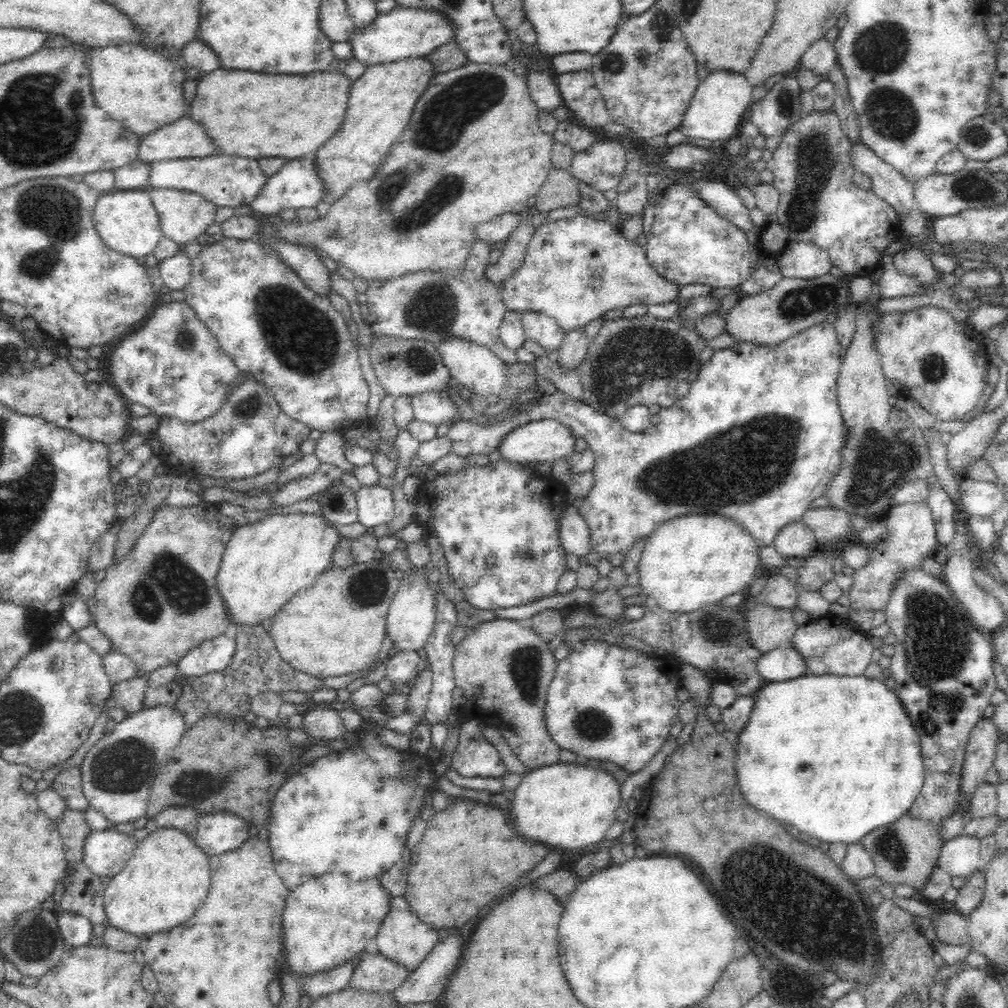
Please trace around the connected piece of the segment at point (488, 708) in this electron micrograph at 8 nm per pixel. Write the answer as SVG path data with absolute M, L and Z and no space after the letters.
M498 618L484 622L469 630L466 637L455 646L455 683L458 688L464 690L465 698L468 698L457 710L465 720L480 718L482 722L482 714L488 716L488 722L492 722L492 726L496 726L502 732L514 754L530 770L556 764L561 748L554 743L545 723L545 699L556 667L557 660L554 659L554 653L548 649L548 642L538 636L532 628L522 628L514 620Z

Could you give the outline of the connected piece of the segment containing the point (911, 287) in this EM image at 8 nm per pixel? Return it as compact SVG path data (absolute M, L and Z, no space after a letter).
M892 255L884 256L883 263L885 273L876 284L877 290L881 292L881 298L916 295L921 284L913 276L900 273L893 265Z

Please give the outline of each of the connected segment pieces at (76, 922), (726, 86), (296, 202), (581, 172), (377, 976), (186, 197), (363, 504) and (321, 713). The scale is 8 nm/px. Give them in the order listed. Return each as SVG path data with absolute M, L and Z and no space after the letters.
M59 909L56 917L66 951L72 947L88 945L92 936L91 922L85 916Z
M721 69L711 72L694 92L681 123L683 134L688 140L704 139L712 143L728 141L734 136L739 136L738 126L742 124L742 116L753 104L752 89L753 87L746 81L743 74Z
M311 156L287 161L278 172L271 174L266 184L249 204L256 216L276 216L287 209L315 208L324 196L320 174L317 172L316 162Z
M601 139L587 150L576 153L568 171L573 177L604 193L616 190L626 174L624 170L631 156L620 141Z
M365 950L358 956L348 987L369 993L393 993L408 980L411 972L383 954Z
M162 187L149 188L150 198L159 217L162 234L167 239L186 245L194 241L205 240L206 229L215 222L216 205L210 203L202 195L195 192L183 191L182 189L169 189Z
M377 485L360 487L355 495L356 521L366 528L389 523L394 518L394 497L389 488Z
M318 705L314 710L308 711L302 716L302 730L312 738L332 740L342 739L346 727L342 723L338 711L328 708L327 705Z

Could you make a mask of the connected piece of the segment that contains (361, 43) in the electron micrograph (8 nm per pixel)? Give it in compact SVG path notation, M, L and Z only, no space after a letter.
M398 6L386 13L378 13L374 22L364 26L362 30L355 29L347 42L351 46L352 58L359 60L365 66L386 64L404 60L407 57L426 57L432 50L453 40L456 35L456 25L440 10L423 9L421 6Z

